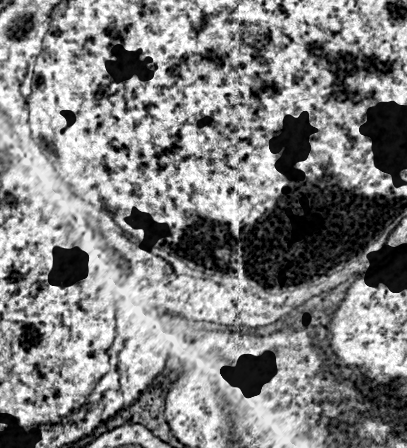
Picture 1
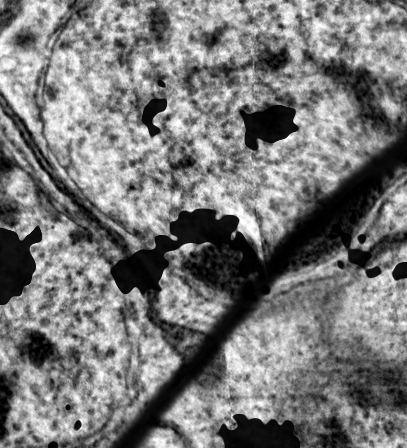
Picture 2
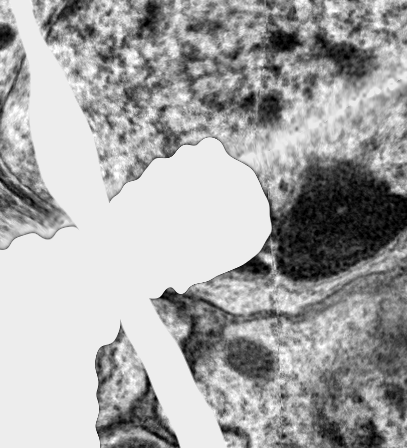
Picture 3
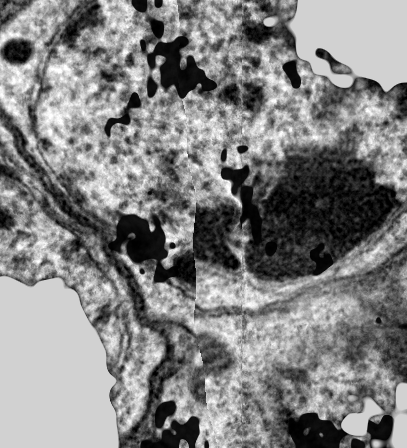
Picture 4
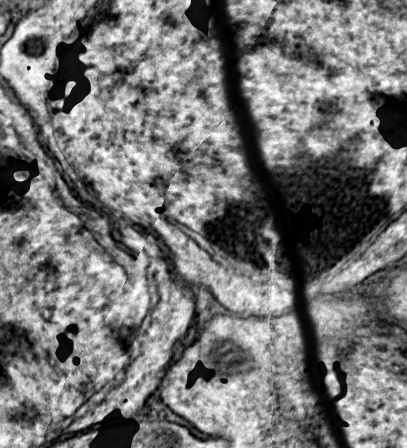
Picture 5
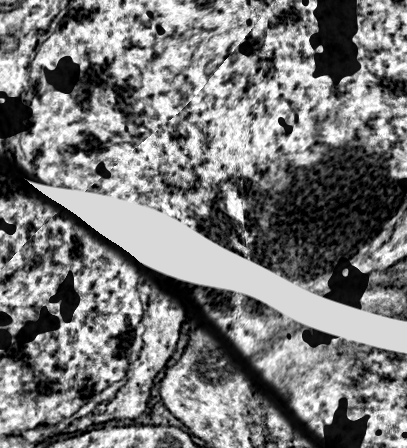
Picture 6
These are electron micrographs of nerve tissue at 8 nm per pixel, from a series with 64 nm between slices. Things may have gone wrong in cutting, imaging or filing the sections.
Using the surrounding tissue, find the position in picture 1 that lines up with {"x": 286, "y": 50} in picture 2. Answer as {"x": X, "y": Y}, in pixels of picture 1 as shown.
{"x": 270, "y": 34}

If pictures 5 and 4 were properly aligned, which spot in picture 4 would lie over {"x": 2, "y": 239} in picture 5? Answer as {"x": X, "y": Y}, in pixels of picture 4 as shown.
{"x": 3, "y": 256}

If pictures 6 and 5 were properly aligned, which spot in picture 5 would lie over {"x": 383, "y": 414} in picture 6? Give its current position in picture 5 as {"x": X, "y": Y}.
{"x": 378, "y": 378}

